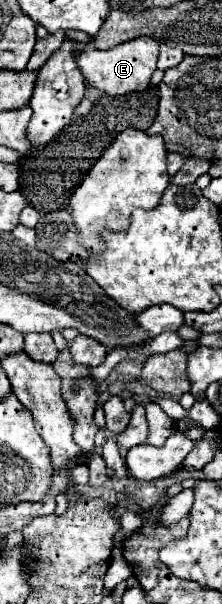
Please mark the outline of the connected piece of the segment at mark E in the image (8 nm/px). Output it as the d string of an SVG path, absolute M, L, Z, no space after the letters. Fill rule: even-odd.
M138 37L132 41L126 41L122 45L116 45L112 49L94 49L84 47L78 57L78 69L86 77L86 81L92 87L98 87L110 95L126 95L134 91L146 91L150 85L150 77L156 71L158 61L158 47L160 43L152 37Z

